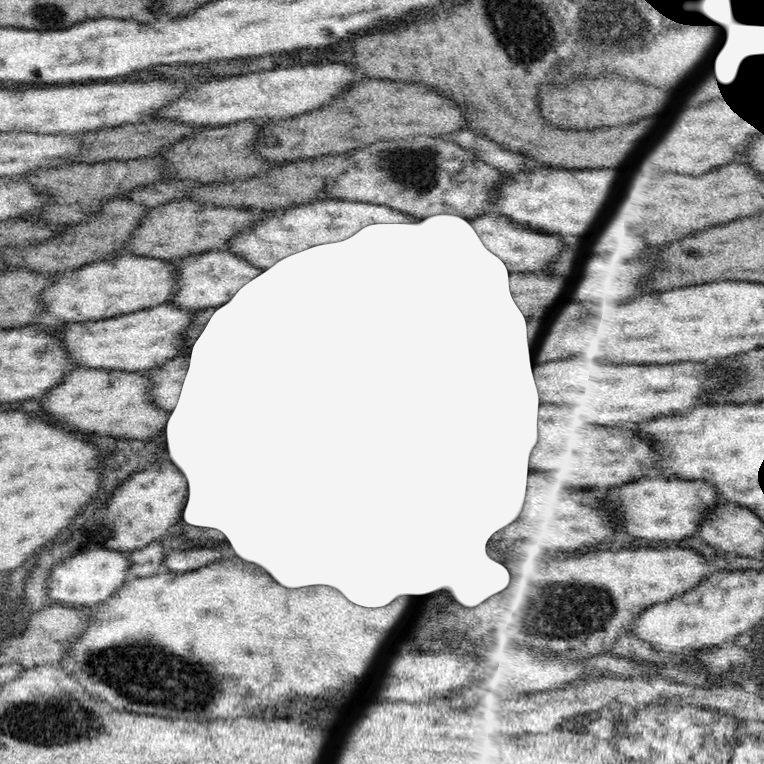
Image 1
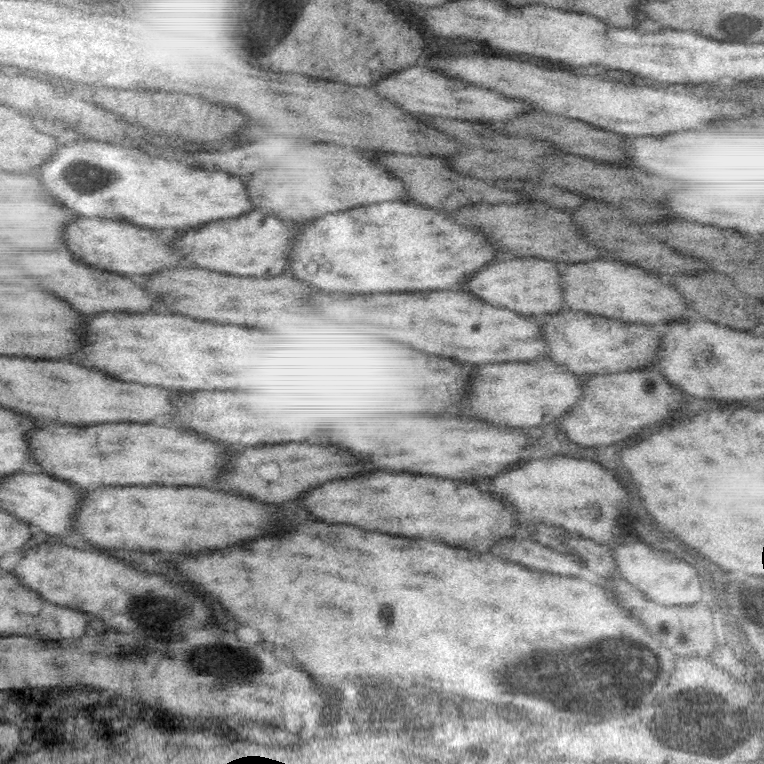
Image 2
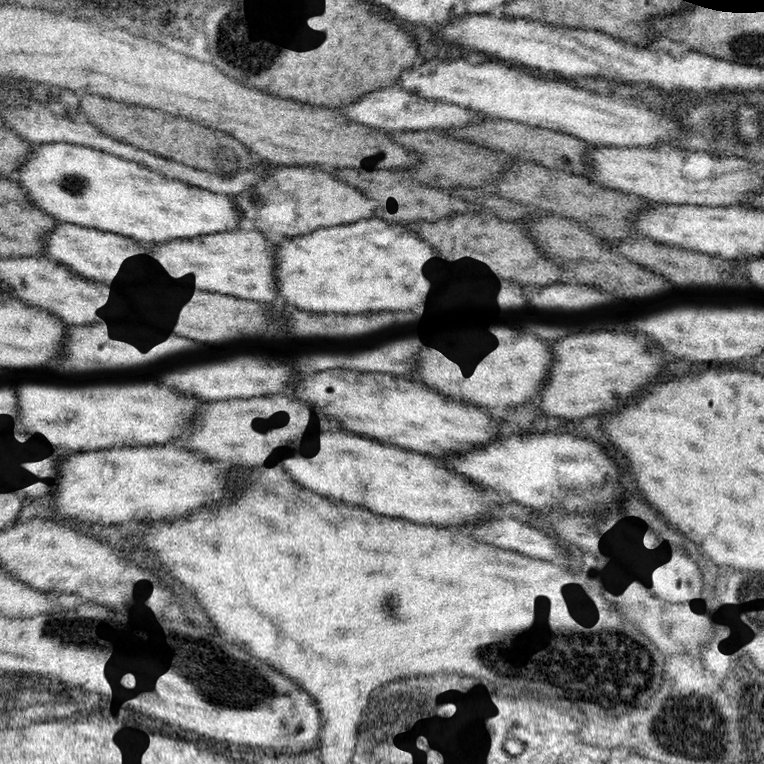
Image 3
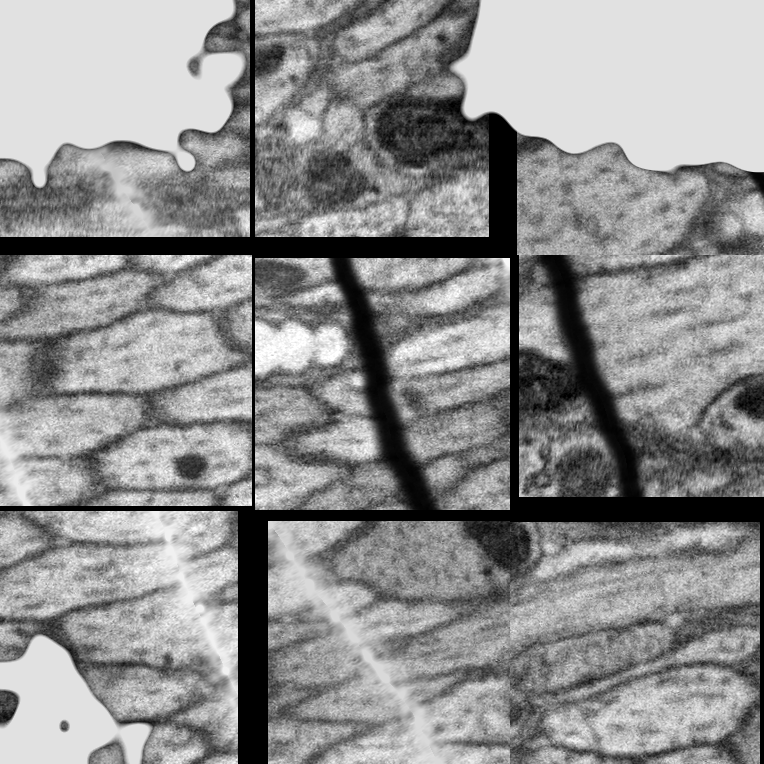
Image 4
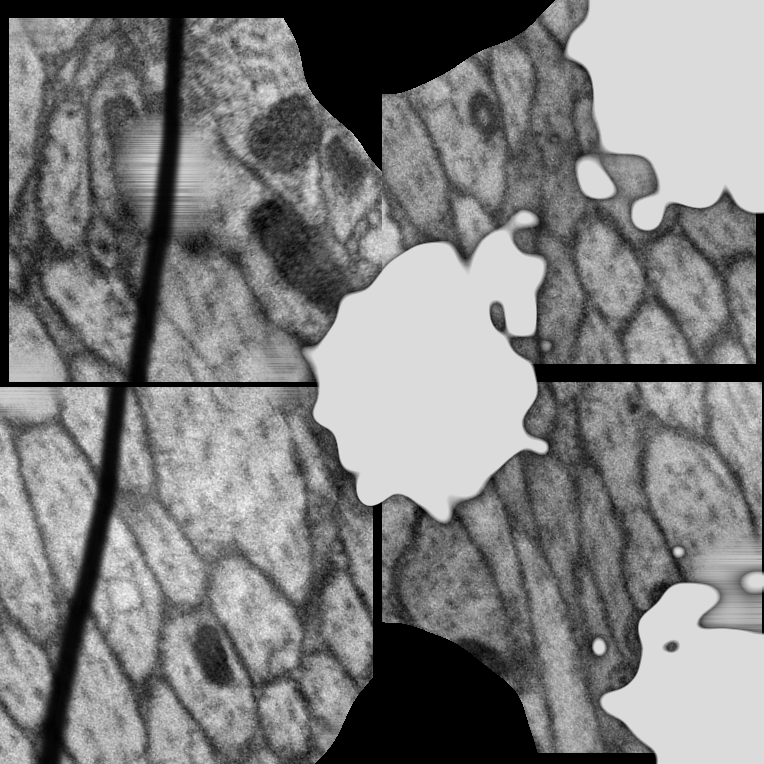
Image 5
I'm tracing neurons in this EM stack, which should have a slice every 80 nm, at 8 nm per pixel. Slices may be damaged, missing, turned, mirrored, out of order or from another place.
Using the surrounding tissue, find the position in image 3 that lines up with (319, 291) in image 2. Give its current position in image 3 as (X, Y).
(322, 312)

